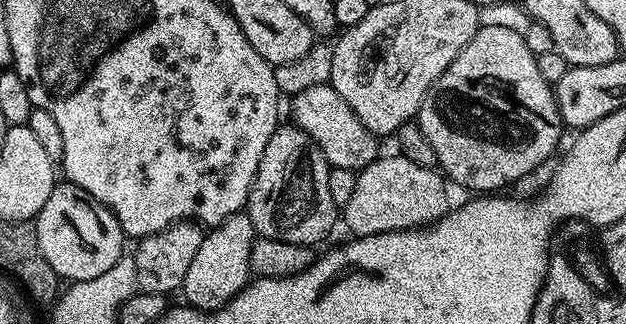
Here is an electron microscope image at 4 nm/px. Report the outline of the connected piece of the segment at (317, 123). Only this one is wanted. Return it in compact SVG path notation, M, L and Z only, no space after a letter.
M329 83L309 87L309 91L301 91L297 96L290 98L289 104L290 120L304 129L315 141L330 168L358 171L380 156L380 138L369 132L365 123L357 119L357 115L353 115L353 107L349 107L349 103L345 103L345 99L341 99L341 95L337 95L337 91Z

